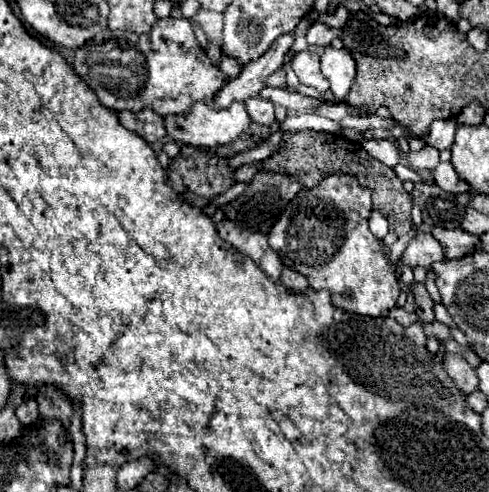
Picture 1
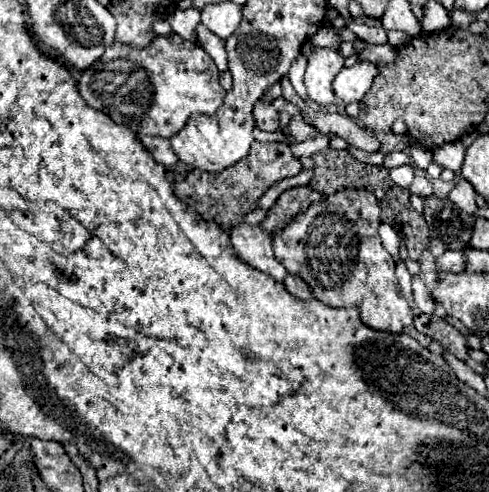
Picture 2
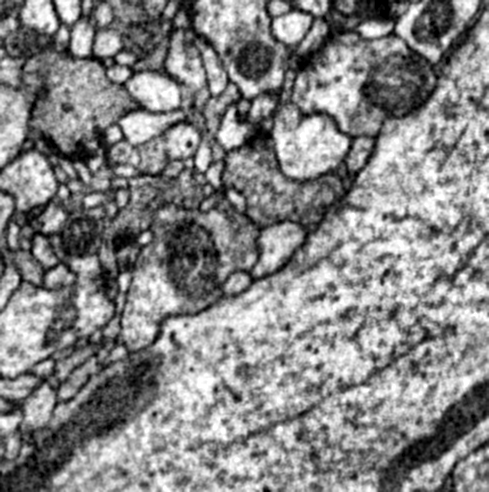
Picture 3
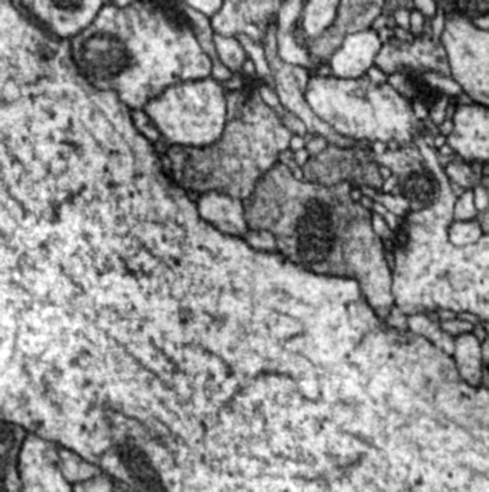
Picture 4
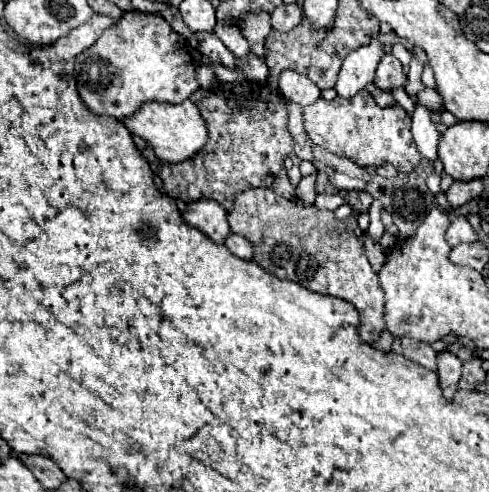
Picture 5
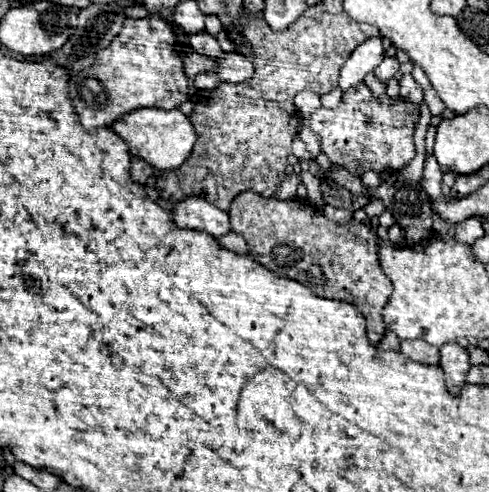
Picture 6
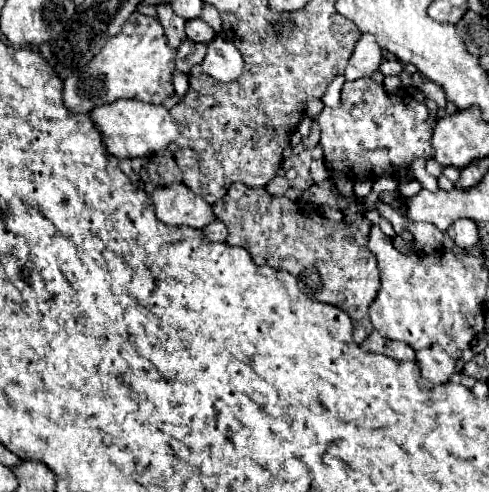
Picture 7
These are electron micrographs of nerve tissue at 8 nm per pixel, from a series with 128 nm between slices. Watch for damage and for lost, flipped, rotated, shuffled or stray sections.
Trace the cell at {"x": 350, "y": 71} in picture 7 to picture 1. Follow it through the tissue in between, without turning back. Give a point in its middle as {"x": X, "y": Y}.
{"x": 338, "y": 66}

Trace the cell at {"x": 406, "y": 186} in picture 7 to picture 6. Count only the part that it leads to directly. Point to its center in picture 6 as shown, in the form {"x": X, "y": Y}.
{"x": 432, "y": 181}

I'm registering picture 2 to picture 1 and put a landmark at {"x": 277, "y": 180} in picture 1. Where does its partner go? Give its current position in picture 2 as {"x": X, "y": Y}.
{"x": 291, "y": 200}

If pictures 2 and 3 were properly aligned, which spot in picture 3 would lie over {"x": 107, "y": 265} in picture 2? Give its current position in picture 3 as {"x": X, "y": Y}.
{"x": 417, "y": 264}

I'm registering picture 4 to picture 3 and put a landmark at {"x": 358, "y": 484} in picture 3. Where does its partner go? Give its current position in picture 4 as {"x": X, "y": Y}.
{"x": 164, "y": 455}

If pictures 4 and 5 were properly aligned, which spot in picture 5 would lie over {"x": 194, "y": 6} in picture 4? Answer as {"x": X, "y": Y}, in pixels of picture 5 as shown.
{"x": 192, "y": 22}

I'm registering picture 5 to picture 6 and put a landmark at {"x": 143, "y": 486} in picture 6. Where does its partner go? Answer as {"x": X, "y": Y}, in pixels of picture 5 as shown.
{"x": 128, "y": 477}

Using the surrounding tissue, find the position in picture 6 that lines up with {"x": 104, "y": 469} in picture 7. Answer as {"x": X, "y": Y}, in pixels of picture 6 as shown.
{"x": 119, "y": 479}

